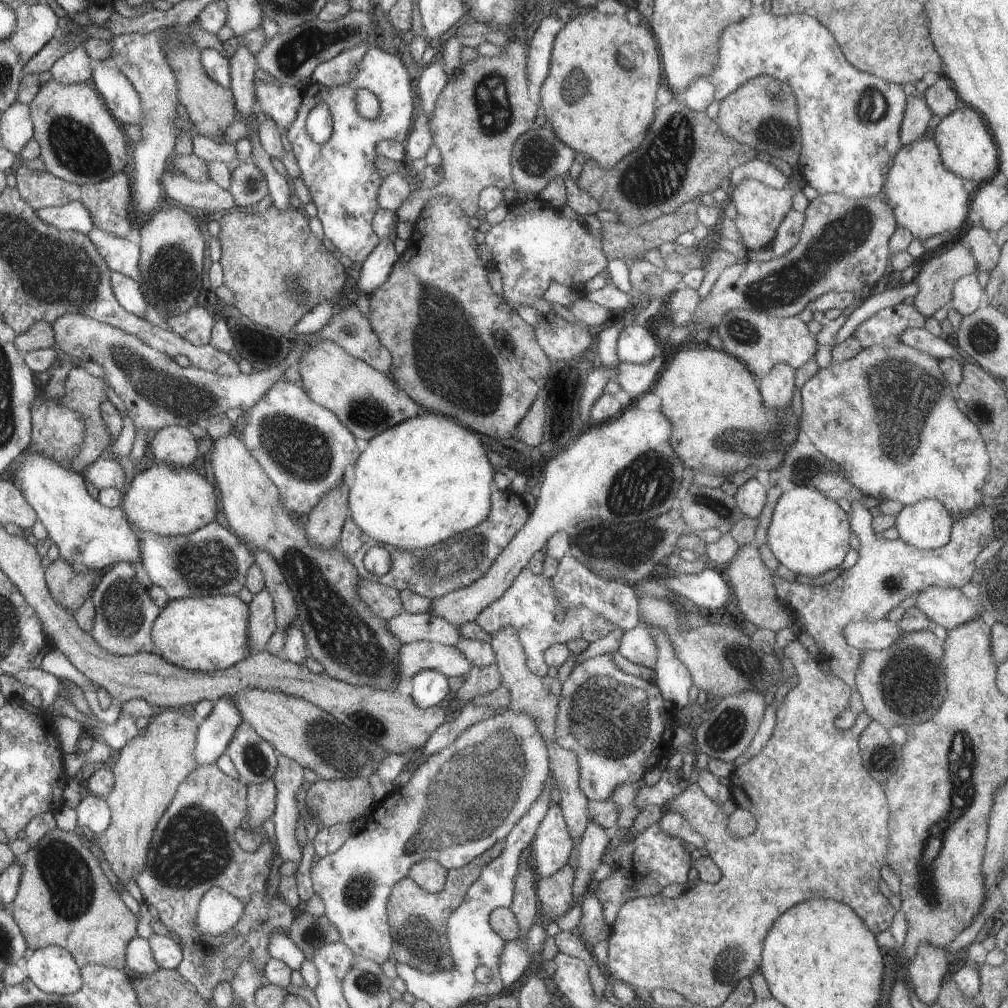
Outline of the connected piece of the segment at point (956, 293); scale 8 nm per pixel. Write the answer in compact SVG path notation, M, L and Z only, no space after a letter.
M977 272L960 277L953 286L950 308L963 317L972 314L986 300L986 290L978 283Z

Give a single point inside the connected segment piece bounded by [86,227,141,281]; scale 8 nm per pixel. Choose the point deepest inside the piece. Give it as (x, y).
(122, 256)

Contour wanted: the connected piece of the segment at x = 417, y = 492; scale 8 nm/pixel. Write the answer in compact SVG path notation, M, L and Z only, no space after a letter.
M419 413L418 416L398 423L381 432L380 435L371 438L368 441L366 450L359 454L351 474L351 484L348 491L351 519L369 537L402 550L416 551L426 547L433 547L435 544L445 542L446 539L456 538L461 532L469 531L488 519L492 510L492 476L495 476L495 474L480 438L472 430L468 430L468 427L461 425L459 422L454 422L454 419L446 418L440 413Z

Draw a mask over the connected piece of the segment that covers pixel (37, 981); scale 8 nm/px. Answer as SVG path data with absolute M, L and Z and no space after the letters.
M49 945L30 952L23 962L28 979L46 993L69 995L80 991L82 977L77 961L68 950Z

